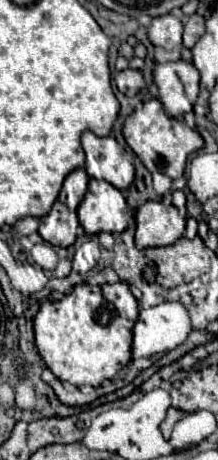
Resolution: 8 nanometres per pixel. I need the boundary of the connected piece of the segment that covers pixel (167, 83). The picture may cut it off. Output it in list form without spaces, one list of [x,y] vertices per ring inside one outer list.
[[[157,62],[153,78],[159,88],[159,100],[169,116],[181,118],[193,108],[199,94],[199,72],[191,62]]]

